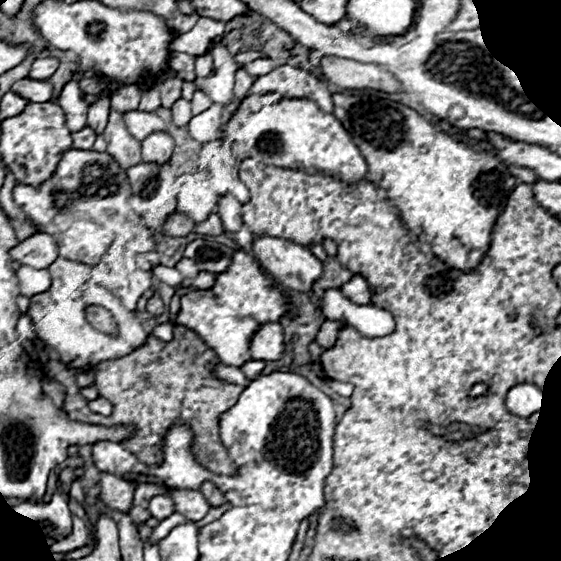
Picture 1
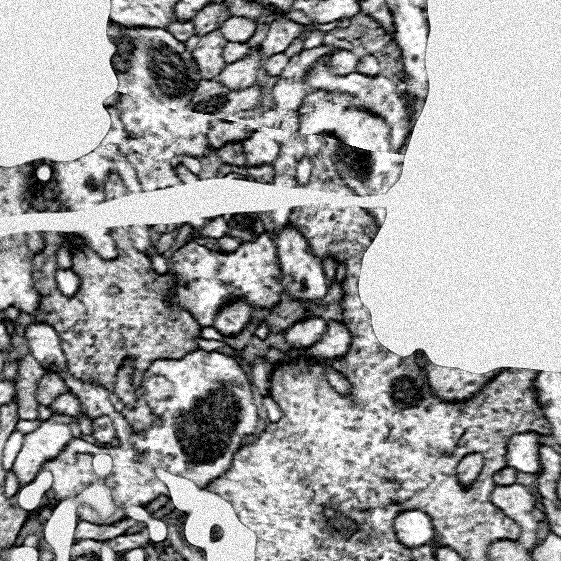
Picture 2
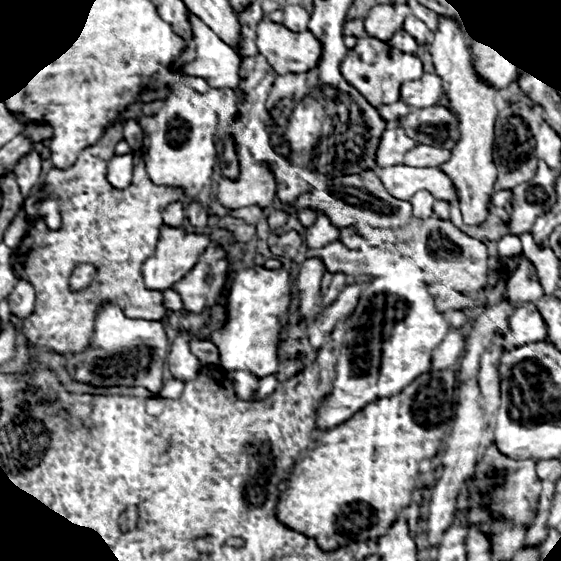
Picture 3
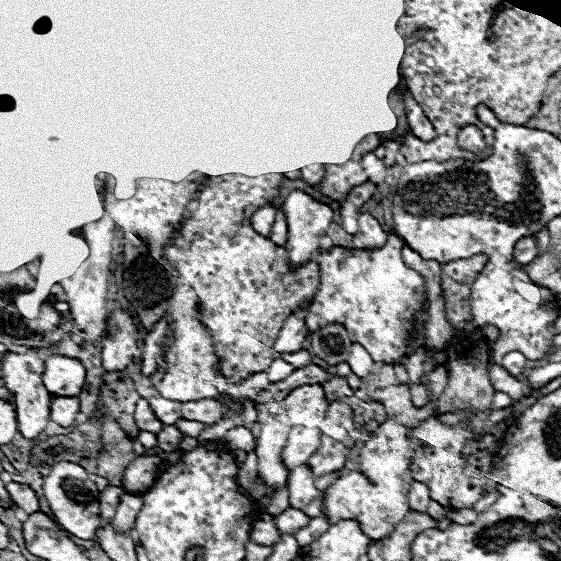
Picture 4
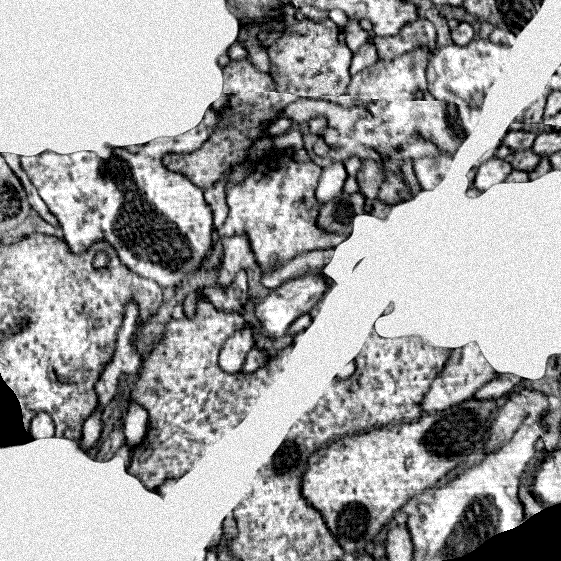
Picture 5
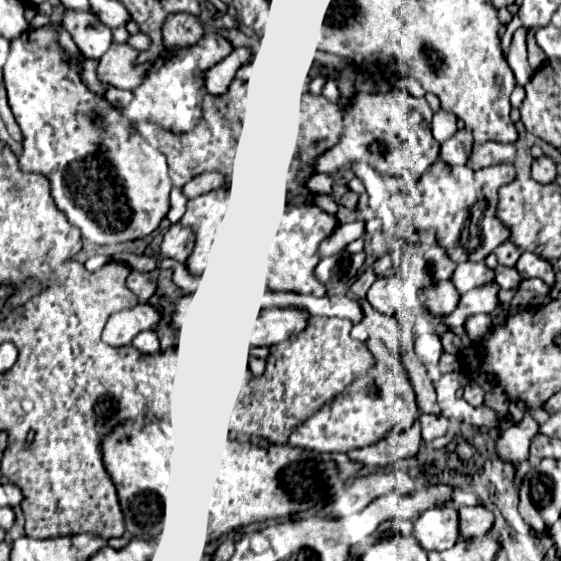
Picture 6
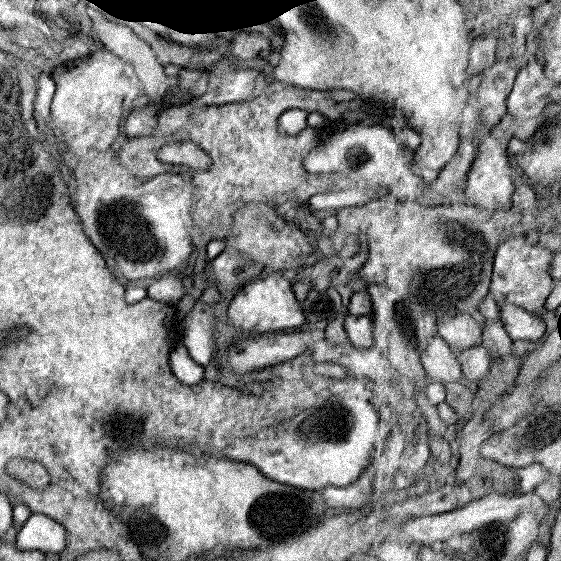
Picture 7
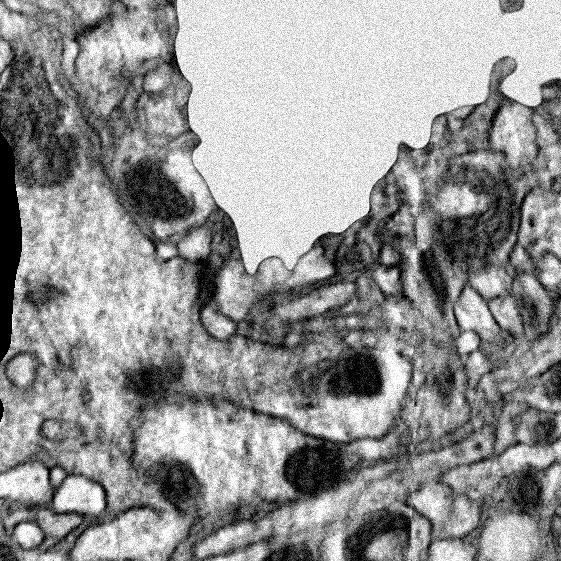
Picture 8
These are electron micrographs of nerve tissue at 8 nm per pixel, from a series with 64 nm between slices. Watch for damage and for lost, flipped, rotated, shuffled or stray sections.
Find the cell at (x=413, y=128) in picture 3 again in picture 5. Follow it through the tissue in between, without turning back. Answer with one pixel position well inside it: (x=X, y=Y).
(x=525, y=160)

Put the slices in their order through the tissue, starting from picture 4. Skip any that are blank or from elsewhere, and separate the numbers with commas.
4, 5, 6, 1, 2, 7, 8, 3

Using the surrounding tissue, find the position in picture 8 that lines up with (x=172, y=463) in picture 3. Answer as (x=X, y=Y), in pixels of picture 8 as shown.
(x=109, y=294)

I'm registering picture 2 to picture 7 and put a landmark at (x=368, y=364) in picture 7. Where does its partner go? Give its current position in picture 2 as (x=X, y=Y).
(x=290, y=138)

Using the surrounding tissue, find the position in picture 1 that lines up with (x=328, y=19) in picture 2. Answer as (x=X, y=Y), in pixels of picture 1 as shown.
(x=205, y=50)

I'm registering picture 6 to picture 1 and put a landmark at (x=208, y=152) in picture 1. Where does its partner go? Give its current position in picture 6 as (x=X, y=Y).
(x=403, y=336)

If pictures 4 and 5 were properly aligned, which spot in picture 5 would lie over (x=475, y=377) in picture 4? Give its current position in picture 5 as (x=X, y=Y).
(x=236, y=85)

